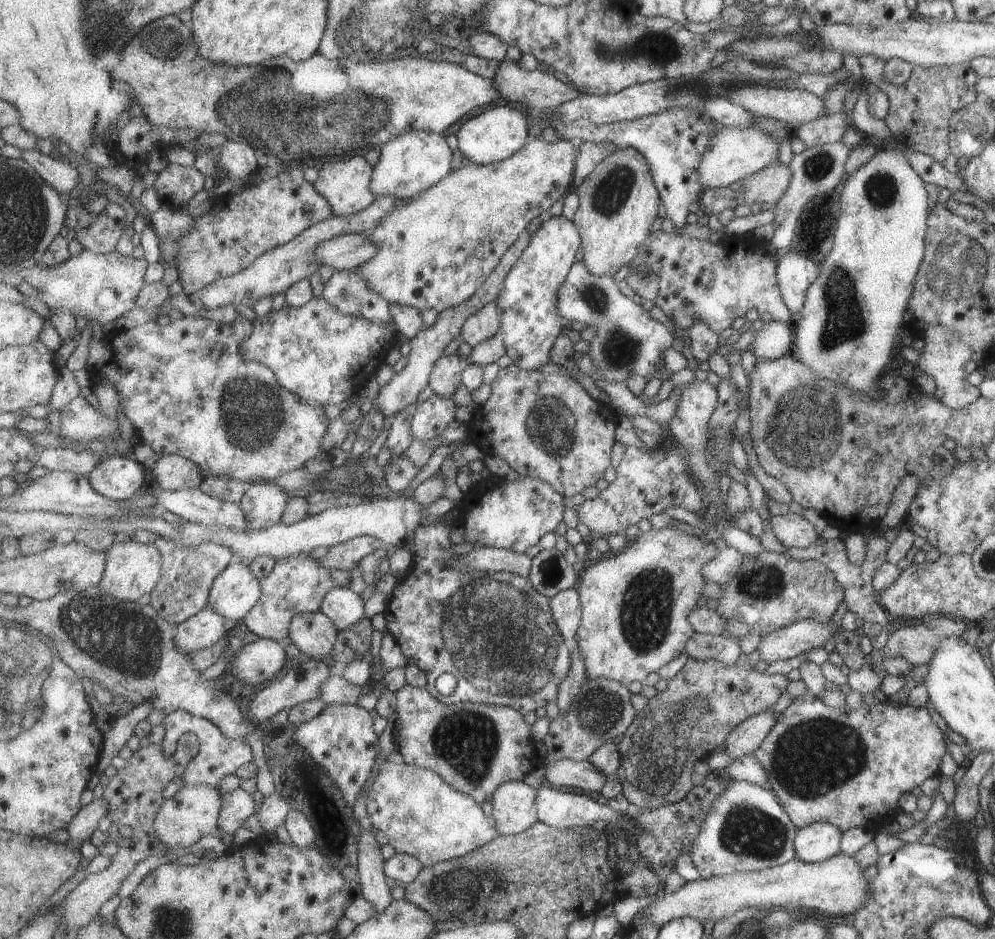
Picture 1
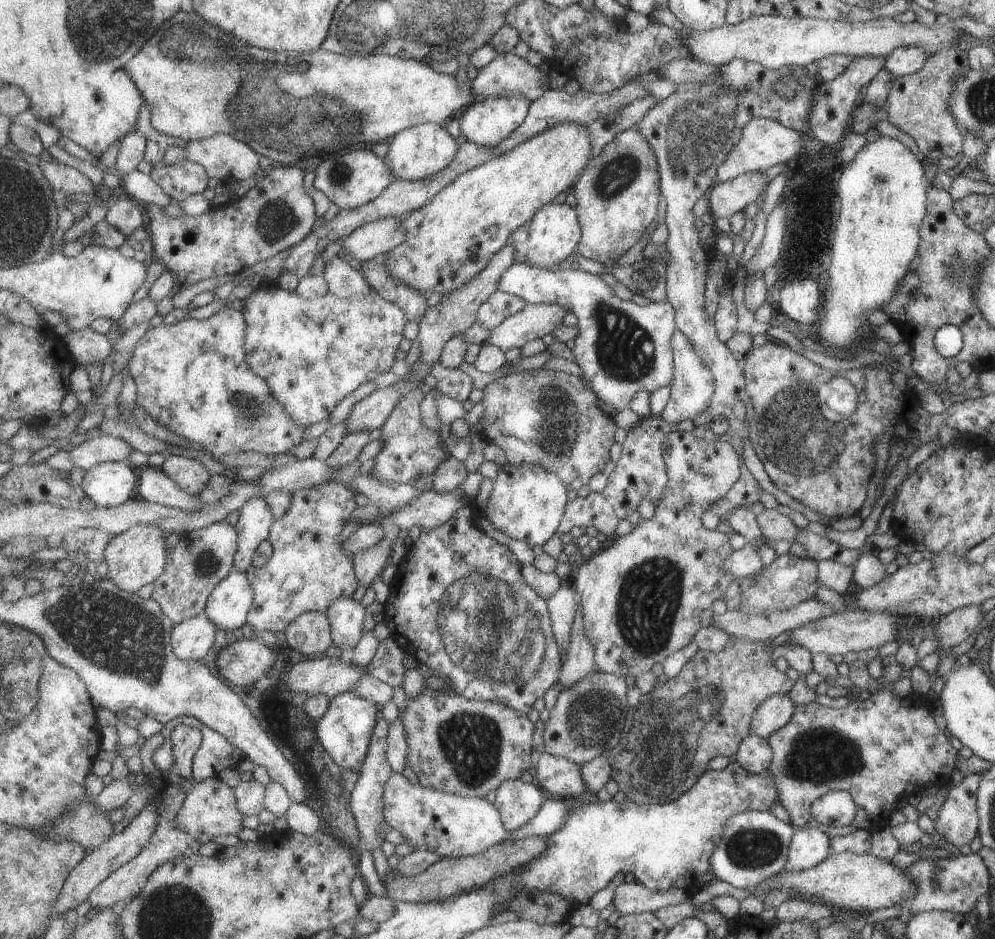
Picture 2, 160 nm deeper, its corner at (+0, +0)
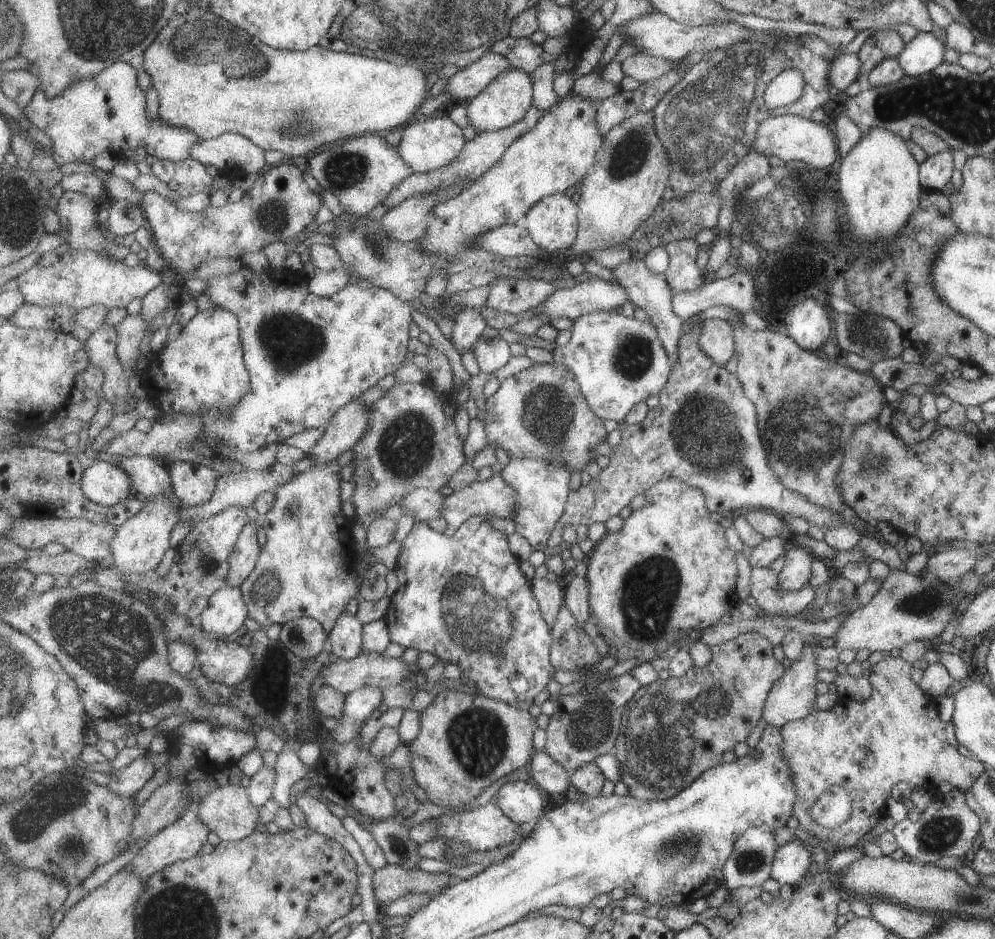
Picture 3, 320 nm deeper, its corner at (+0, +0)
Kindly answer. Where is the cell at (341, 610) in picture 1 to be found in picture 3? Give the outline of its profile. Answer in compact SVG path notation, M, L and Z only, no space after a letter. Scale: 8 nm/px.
M341 614L328 634L328 648L342 660L353 660L364 652L364 623L356 614Z

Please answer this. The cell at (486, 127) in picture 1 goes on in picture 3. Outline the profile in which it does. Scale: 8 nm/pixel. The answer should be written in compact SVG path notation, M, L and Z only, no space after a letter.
M509 70L507 74L501 74L497 80L493 80L477 98L471 100L467 106L468 123L477 133L505 129L523 120L533 106L534 86L531 75L521 70Z

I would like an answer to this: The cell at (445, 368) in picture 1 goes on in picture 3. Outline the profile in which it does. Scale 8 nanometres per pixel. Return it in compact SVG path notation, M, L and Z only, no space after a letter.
M465 307L455 318L452 331L452 344L454 348L463 355L465 352L473 350L474 345L481 339L481 334L485 332L487 322L483 318L483 308Z

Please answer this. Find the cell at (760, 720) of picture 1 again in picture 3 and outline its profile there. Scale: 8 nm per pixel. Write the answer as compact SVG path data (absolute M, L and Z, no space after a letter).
M804 644L801 658L791 662L791 666L784 670L783 676L772 687L768 697L765 698L763 720L767 726L781 728L789 721L795 721L807 716L811 707L815 706L815 684L817 666L815 666L815 652L819 646Z

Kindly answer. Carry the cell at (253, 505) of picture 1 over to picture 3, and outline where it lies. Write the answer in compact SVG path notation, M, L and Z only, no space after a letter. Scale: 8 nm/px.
M261 518L250 520L249 524L245 526L245 530L242 531L237 546L233 548L233 553L229 556L228 584L231 584L231 586L242 587L245 580L256 568L262 552L256 528L260 523Z

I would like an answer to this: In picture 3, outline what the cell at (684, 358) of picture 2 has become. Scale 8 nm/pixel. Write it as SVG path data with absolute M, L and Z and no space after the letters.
M630 259L621 262L617 268L611 269L611 276L613 276L616 285L620 285L626 291L630 302L645 311L651 321L650 324L656 327L660 342L664 343L665 350L669 352L673 364L677 364L677 348L684 320L675 316L673 310L671 310L673 293L669 290L665 280L663 280L662 274L655 274L647 270L647 266L643 264L642 260Z

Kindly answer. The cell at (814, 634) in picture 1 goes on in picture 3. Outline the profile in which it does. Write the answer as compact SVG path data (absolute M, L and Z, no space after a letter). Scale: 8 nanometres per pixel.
M889 569L877 594L865 606L860 606L842 620L831 636L833 648L839 651L864 648L871 653L901 649L901 646L913 640L929 643L940 636L940 632L953 618L956 612L953 604L957 605L955 594L951 586L940 582L933 575L920 573L913 576L905 571Z

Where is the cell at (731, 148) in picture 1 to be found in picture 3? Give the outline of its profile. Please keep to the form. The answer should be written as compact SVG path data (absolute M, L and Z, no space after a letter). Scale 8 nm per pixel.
M791 115L767 116L757 124L753 134L755 138L751 142L751 150L755 150L757 154L767 158L775 156L783 162L800 160L808 165L809 171L830 166L837 158L833 134L821 122L812 122L810 118Z

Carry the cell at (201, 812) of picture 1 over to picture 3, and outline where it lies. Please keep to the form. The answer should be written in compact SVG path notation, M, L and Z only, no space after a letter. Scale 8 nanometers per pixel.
M215 786L201 806L199 818L221 841L241 841L254 834L259 826L259 809L249 800L243 786Z

